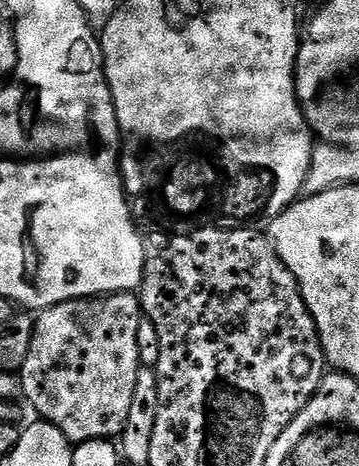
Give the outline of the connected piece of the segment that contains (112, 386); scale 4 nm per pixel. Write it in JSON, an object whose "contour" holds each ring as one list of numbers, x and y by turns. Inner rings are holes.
{"contour":[[119,291,116,295,104,295,93,299,73,299,67,303,52,305,45,311,37,312,34,332,32,333,32,345,28,349,28,357,25,359,20,372,22,391,26,394,27,401,42,414,39,416,45,422,56,425,56,429,60,429,60,433,64,433,64,437,68,437,71,444,77,445,93,439,113,440,115,437,121,436,124,425,128,421,128,409,132,405,132,393,136,393,136,373,138,368,142,366,140,349,138,348,138,333,143,321,142,300,137,294,128,291]]}

